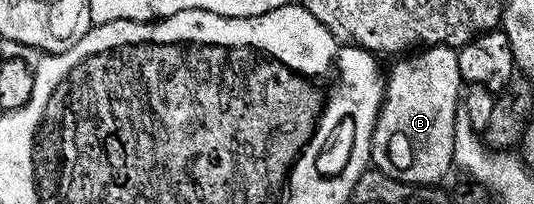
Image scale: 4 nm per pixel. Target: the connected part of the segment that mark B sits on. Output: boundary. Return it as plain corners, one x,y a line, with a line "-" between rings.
424,47
419,53
412,53
407,57
397,58
395,62
393,62
397,63
393,65
392,72
387,72
384,101
380,105
380,116
376,119
376,128
372,134
372,158
370,160
371,166
375,168
375,170
386,173
386,177
394,177
398,181
406,181
407,183
436,185
441,182
439,179
442,178
448,170
453,170
454,125
456,124
456,112
462,103
462,80
460,78
456,53
457,48
455,47

